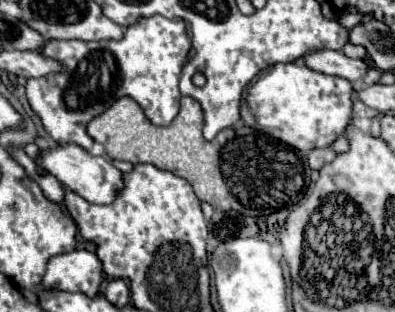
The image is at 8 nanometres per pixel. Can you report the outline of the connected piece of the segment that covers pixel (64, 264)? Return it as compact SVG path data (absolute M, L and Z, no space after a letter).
M74 250L52 256L46 264L42 278L44 290L82 292L86 296L98 296L102 284L102 264L94 252Z

